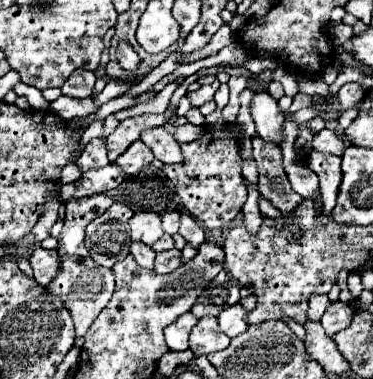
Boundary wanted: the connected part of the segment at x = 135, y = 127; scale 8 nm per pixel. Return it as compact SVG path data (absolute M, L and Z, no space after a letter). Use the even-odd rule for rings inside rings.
M165 111L165 113L139 115L139 117L131 117L131 119L121 121L117 125L117 129L107 137L109 161L115 161L119 155L123 155L123 151L127 151L127 147L133 141L137 141L145 129L163 127L163 125L167 125L171 121L171 117L173 117L173 111Z

